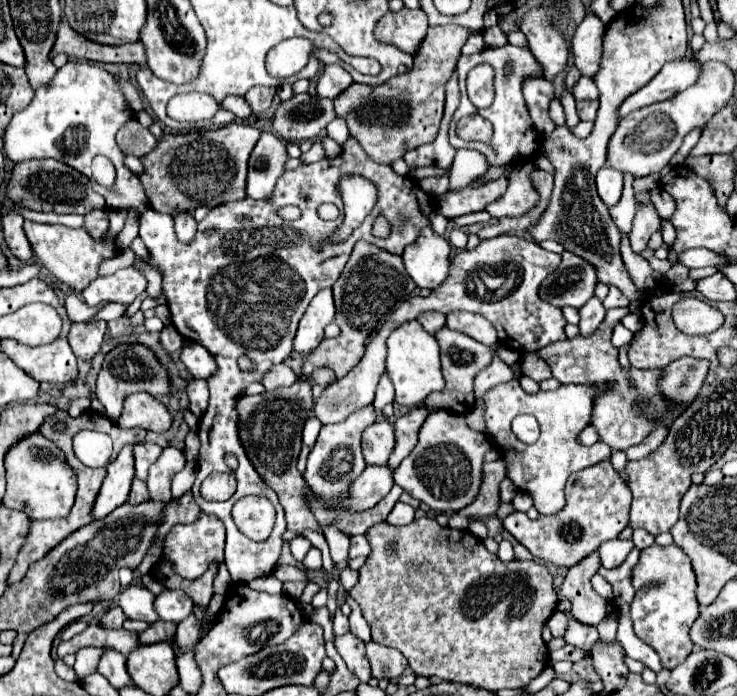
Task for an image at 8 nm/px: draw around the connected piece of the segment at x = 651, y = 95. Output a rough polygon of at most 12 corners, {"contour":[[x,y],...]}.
{"contour":[[685,56],[667,62],[647,86],[627,96],[617,120],[643,106],[663,102],[699,76]]}

